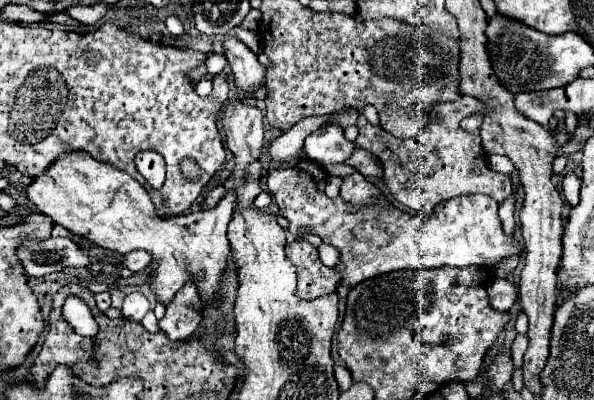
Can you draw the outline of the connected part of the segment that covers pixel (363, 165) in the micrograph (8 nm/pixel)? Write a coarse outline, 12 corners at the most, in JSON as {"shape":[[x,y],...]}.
{"shape":[[357,148],[347,160],[363,176],[381,178],[381,162]]}

